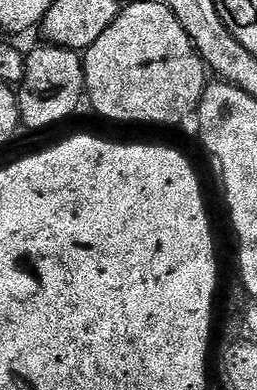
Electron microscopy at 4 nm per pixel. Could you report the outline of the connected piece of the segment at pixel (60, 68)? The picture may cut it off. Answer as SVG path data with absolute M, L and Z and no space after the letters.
M42 44L27 52L23 63L23 80L16 100L20 123L24 129L43 130L67 119L83 102L83 63L78 51Z

